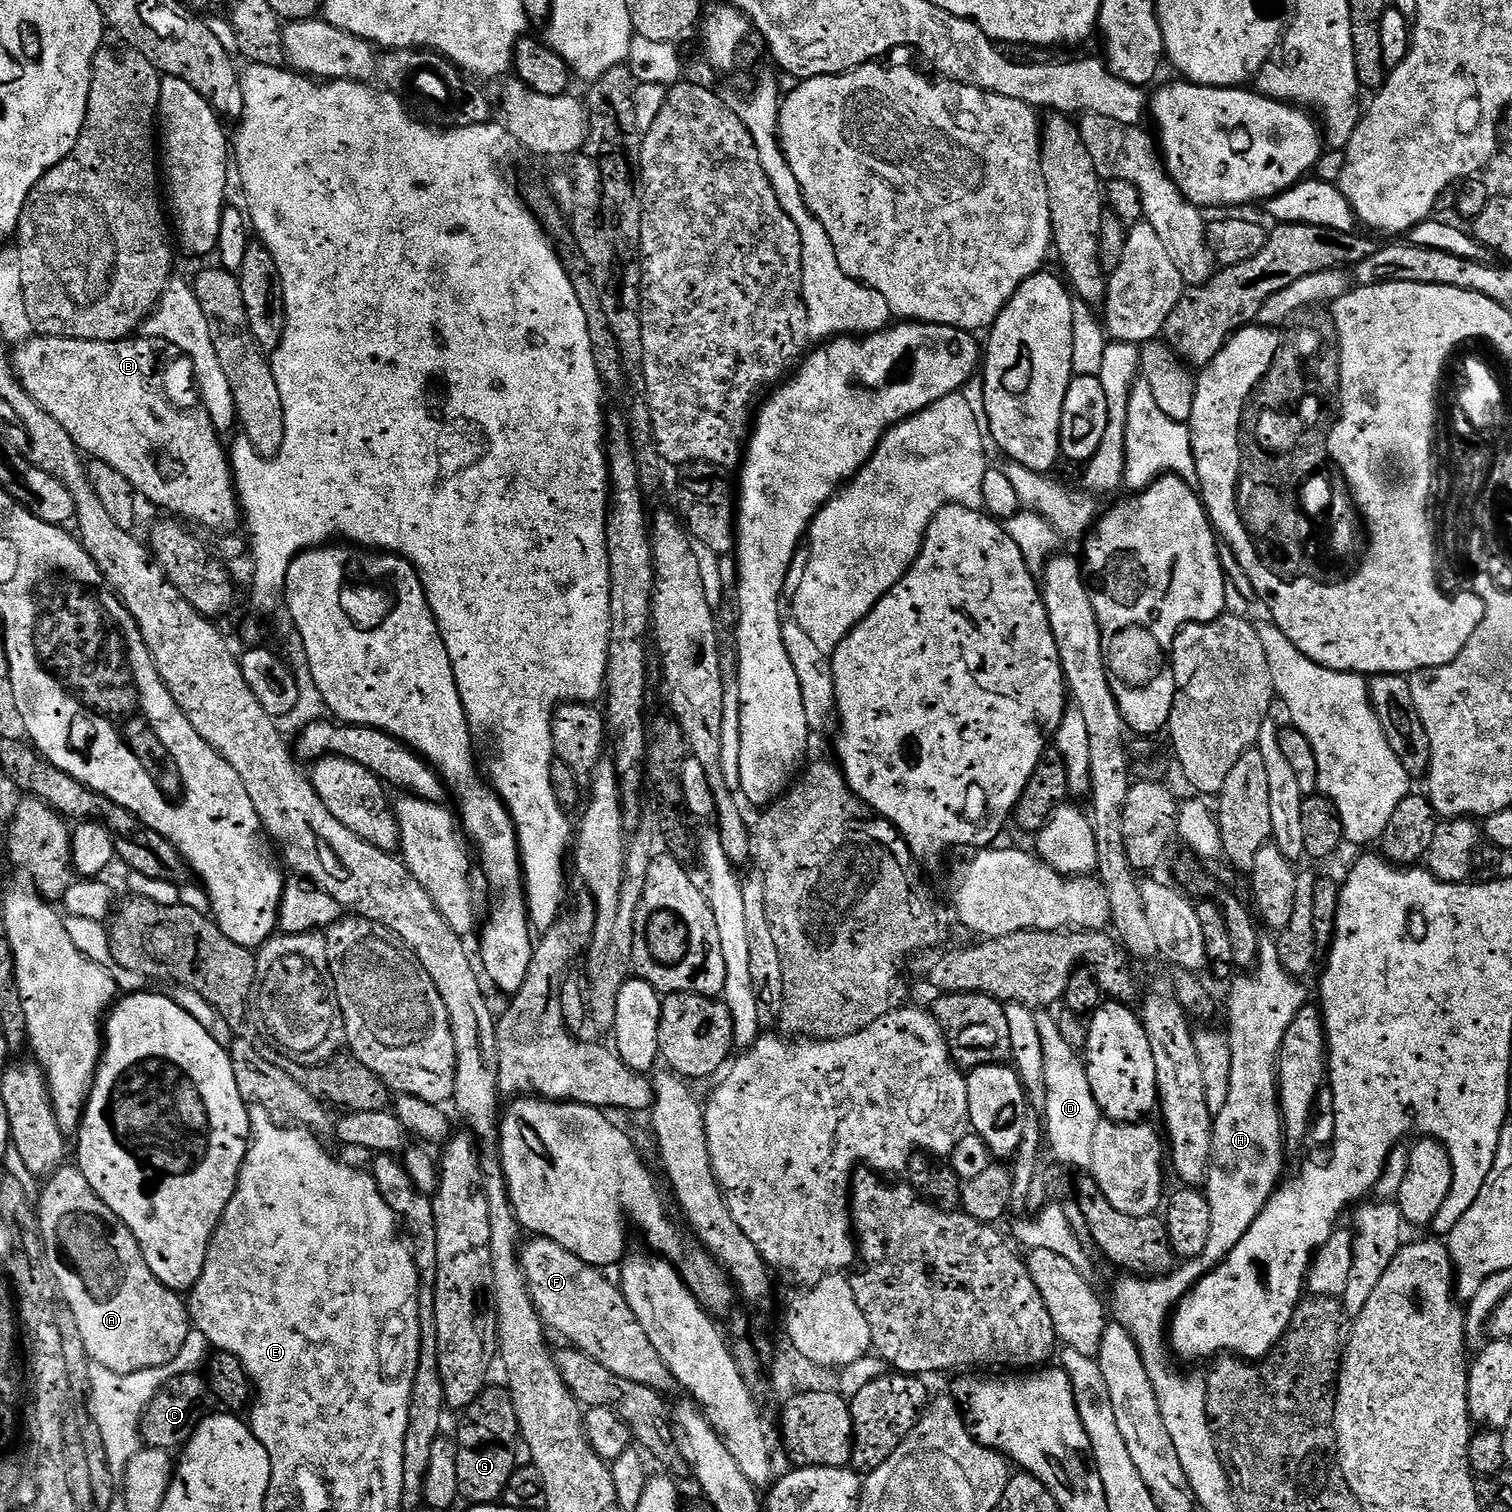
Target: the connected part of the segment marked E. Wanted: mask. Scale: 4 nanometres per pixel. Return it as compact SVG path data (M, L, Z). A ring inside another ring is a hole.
M260 1104L249 1105L248 1117L251 1136L235 1192L208 1244L208 1257L202 1274L186 1300L191 1323L199 1326L213 1349L234 1354L234 1358L238 1358L252 1375L254 1403L250 1408L250 1427L261 1431L260 1441L266 1450L272 1448L272 1428L284 1428L284 1416L296 1416L296 1412L300 1412L300 1416L308 1416L308 1420L336 1420L336 1416L348 1416L344 1424L352 1424L352 1428L368 1428L368 1420L380 1420L380 1424L396 1428L396 1436L400 1436L400 1428L408 1426L414 1380L420 1362L420 1271L416 1269L413 1249L407 1243L398 1248L403 1240L401 1235L386 1232L395 1229L398 1221L384 1216L384 1212L392 1211L369 1171L358 1170L332 1156L311 1129L277 1125Z

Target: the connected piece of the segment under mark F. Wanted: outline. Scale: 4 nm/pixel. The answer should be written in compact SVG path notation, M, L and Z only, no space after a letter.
M532 1238L529 1241L519 1253L520 1266L528 1283L528 1293L545 1325L565 1336L571 1347L580 1349L611 1374L668 1394L674 1388L671 1371L639 1325L621 1289L615 1283L612 1285L601 1269L582 1262L553 1240Z

